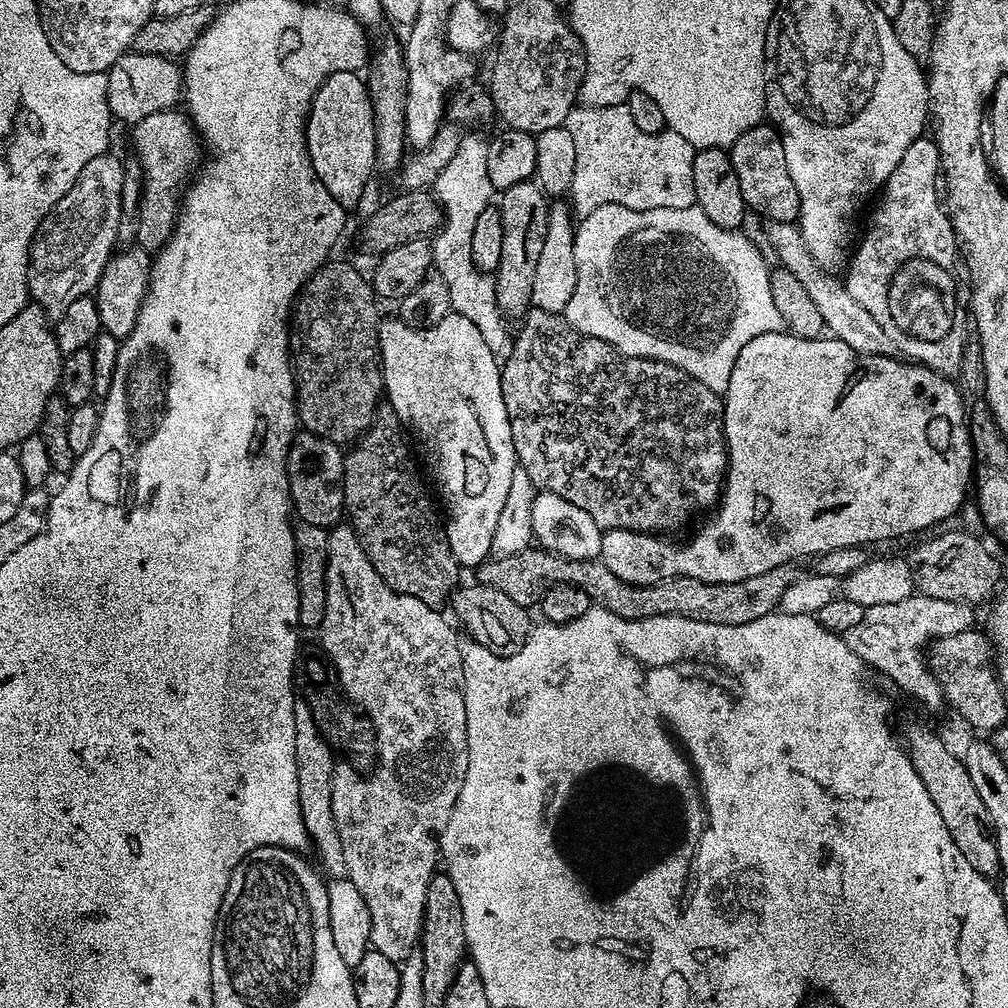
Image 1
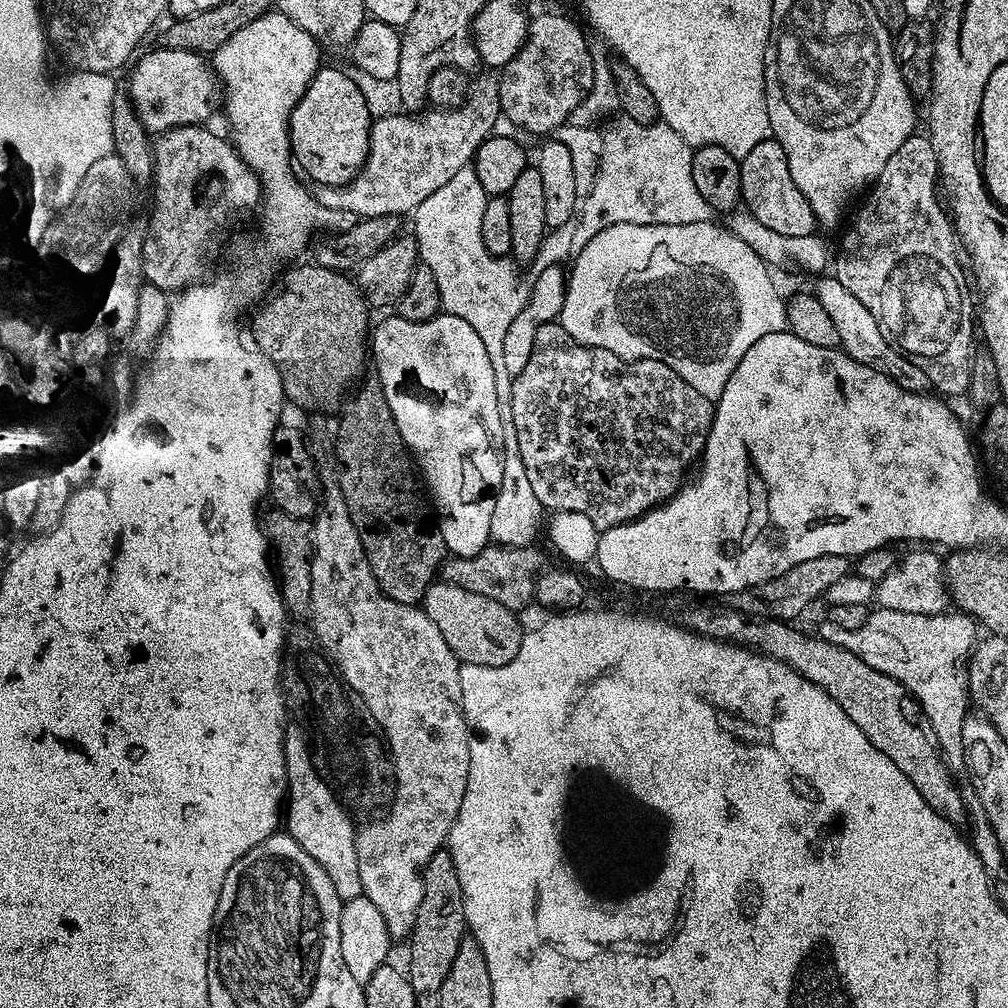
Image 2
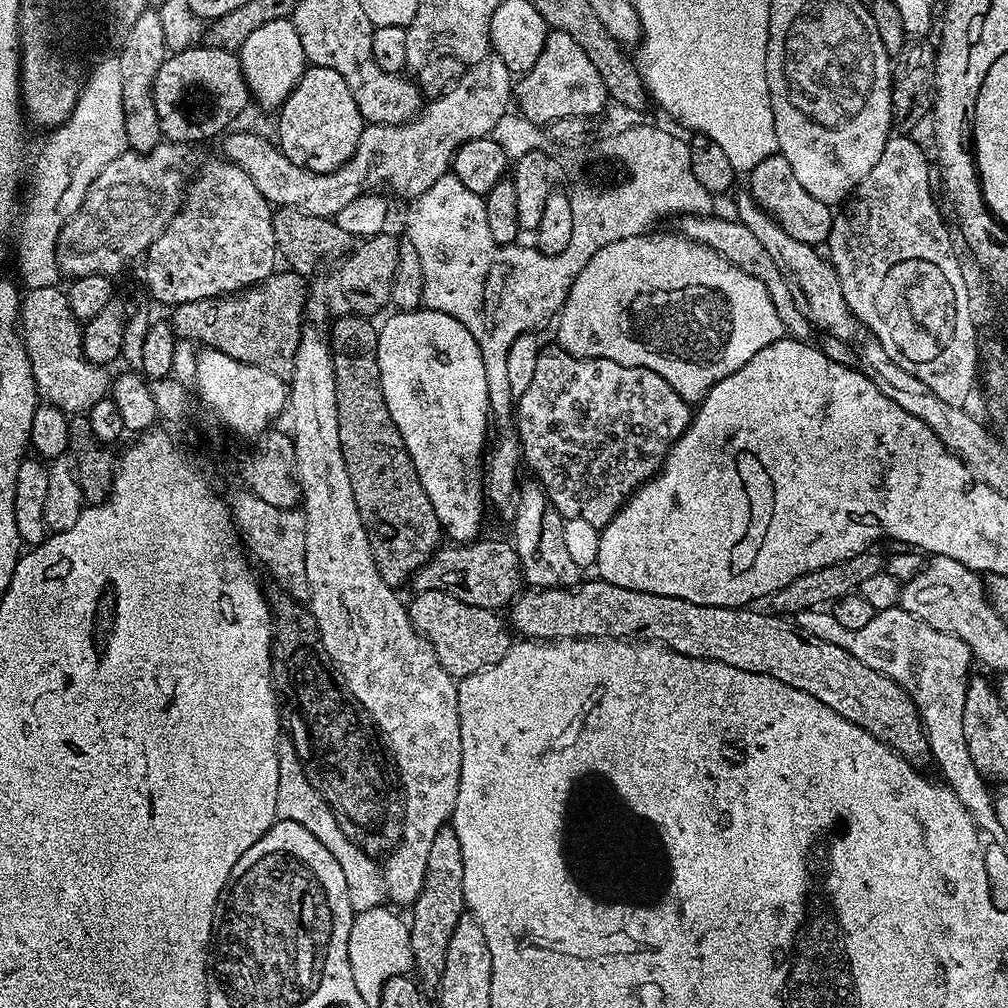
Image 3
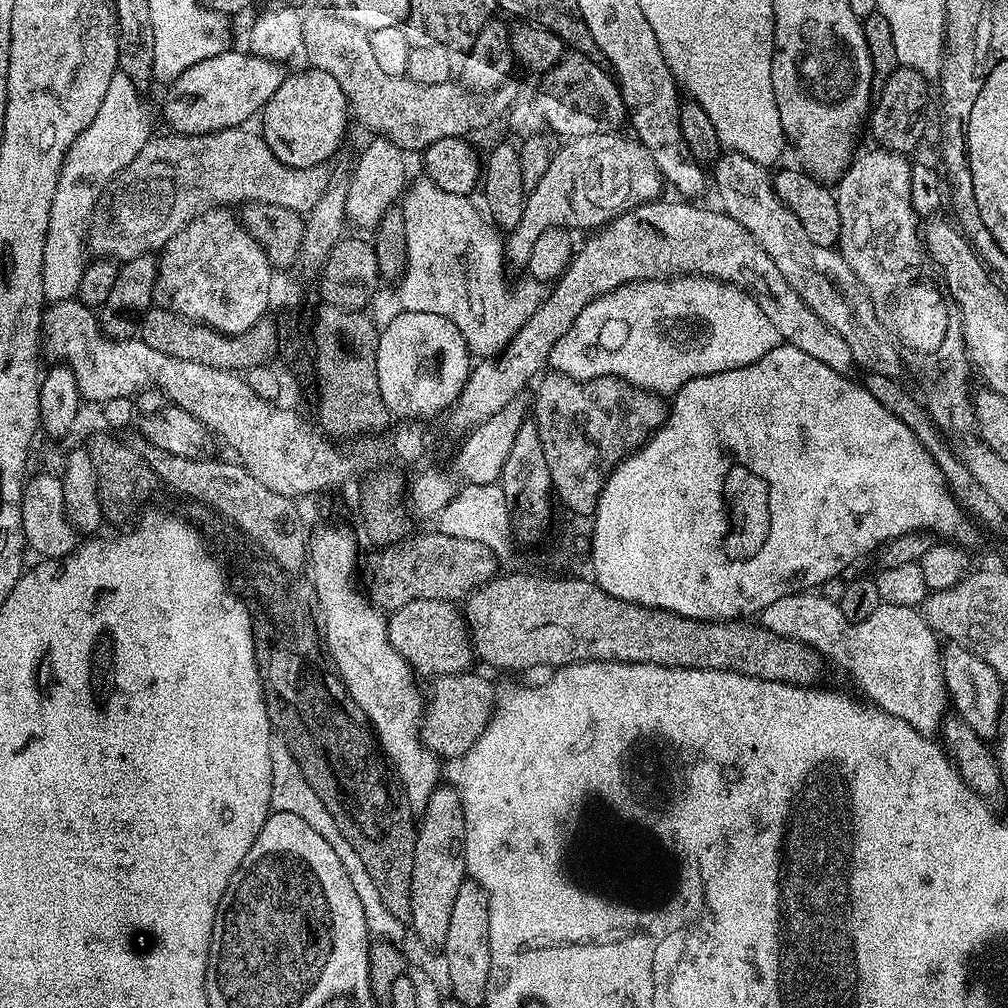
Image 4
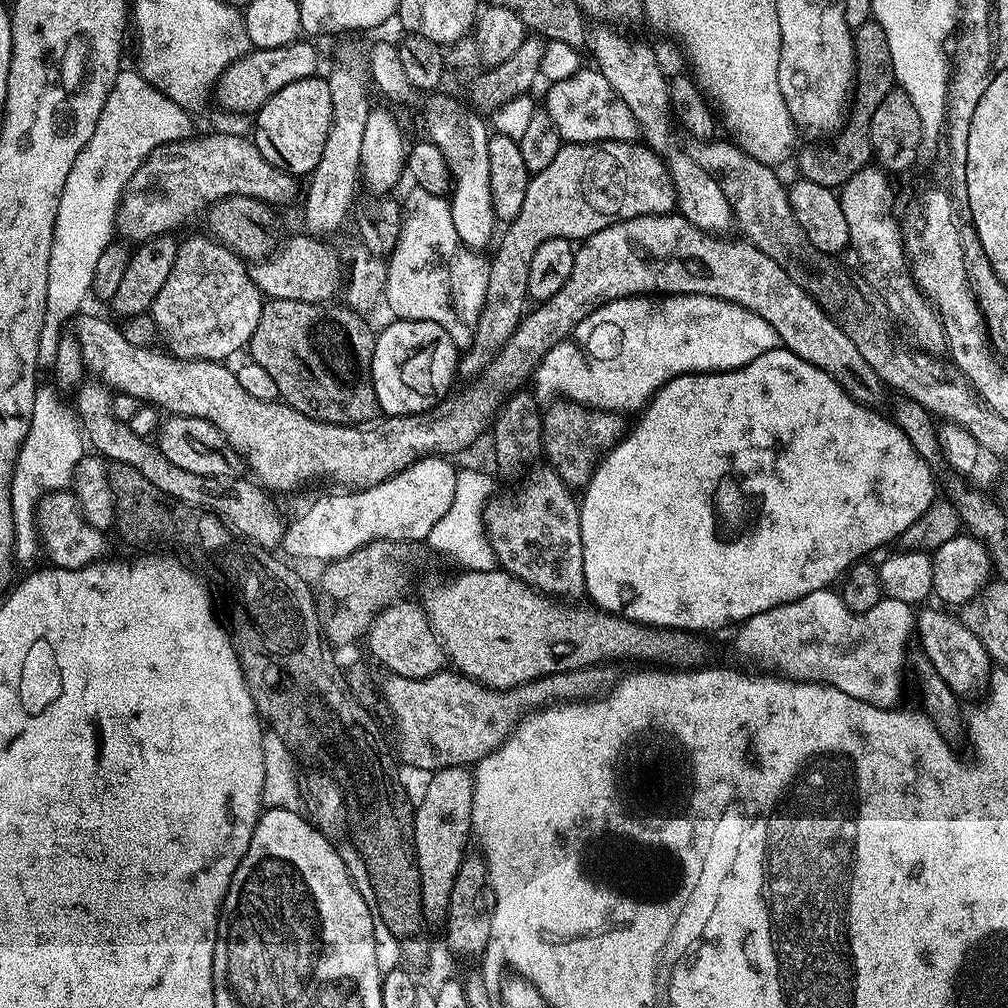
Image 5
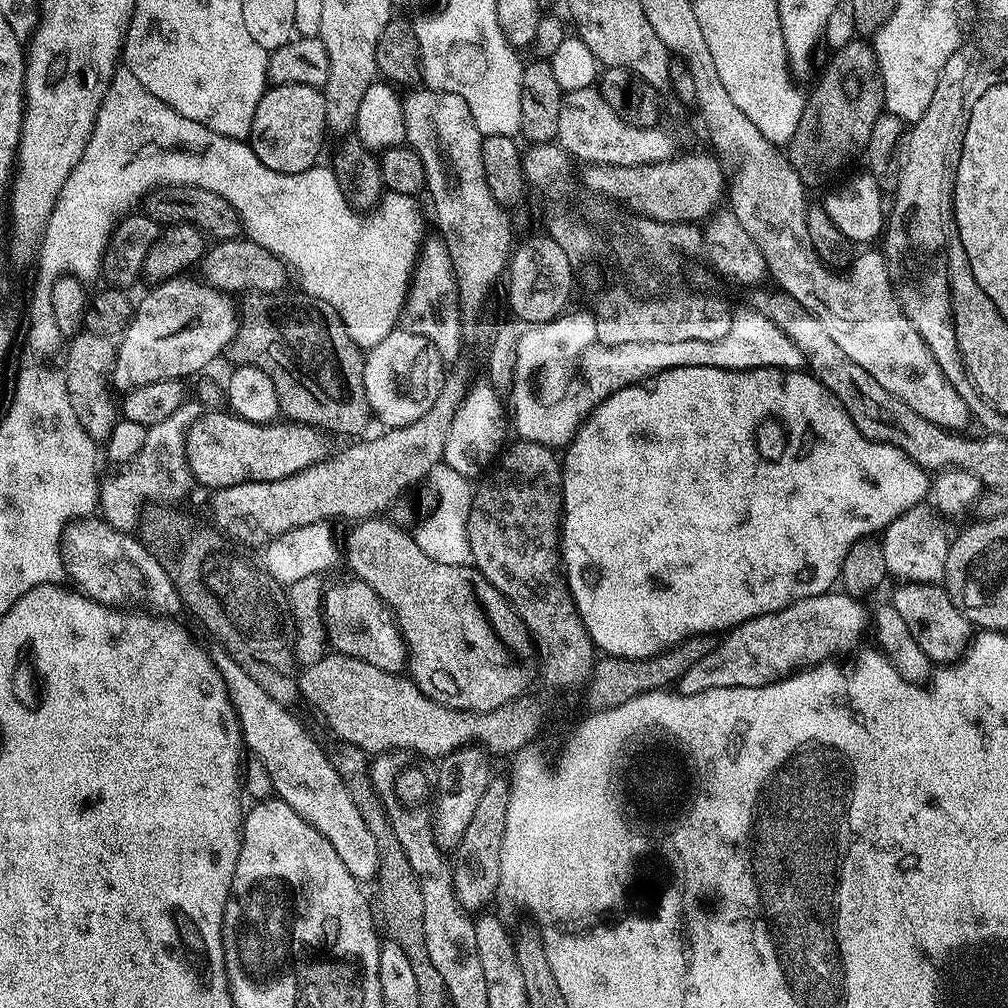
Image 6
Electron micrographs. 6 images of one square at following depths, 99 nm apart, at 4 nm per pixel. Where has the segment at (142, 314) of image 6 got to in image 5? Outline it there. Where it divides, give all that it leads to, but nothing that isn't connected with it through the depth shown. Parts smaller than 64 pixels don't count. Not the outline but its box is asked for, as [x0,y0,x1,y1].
[150,236,266,362]

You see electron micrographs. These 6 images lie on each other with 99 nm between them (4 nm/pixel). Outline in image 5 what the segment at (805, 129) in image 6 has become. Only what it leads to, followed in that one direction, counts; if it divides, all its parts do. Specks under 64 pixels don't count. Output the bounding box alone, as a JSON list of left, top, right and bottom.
[799,20,896,190]

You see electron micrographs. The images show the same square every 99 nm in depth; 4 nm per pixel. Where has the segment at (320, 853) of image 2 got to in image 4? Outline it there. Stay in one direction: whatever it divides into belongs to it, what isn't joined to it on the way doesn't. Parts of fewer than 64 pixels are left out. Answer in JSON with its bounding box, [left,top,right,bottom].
[270,735,402,938]

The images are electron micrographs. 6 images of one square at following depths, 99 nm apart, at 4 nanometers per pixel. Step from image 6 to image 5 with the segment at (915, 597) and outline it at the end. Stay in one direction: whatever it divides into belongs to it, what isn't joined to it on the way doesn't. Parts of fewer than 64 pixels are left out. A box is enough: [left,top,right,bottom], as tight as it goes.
[914,607,990,694]

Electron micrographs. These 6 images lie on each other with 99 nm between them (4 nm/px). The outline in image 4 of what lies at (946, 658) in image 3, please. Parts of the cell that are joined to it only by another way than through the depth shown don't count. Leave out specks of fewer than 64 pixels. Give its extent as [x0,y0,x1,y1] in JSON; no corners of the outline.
[758,590,950,734]

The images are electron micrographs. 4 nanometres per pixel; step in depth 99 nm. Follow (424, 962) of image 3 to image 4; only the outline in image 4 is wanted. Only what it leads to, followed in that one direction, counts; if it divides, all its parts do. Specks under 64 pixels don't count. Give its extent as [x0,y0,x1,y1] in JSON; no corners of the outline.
[410,786,466,949]

